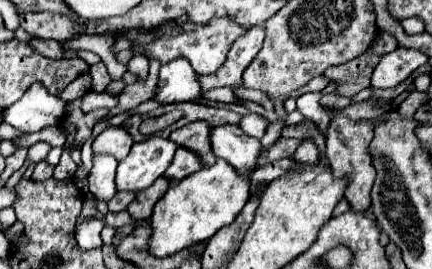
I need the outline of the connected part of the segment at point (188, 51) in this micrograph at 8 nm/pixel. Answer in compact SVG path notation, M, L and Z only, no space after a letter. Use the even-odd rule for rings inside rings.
M214 19L206 27L196 27L192 23L184 23L182 27L172 27L170 21L168 23L162 23L160 27L158 29L152 29L150 33L130 31L128 37L136 41L134 45L144 47L150 53L150 57L160 59L160 63L168 63L168 61L172 61L176 57L186 57L192 63L194 71L200 73L200 75L208 75L208 73L218 71L220 65L226 59L228 47L234 43L236 37L240 37L244 33L244 29L236 27L236 23L228 23L228 19ZM160 31L162 31L162 35L160 35Z

